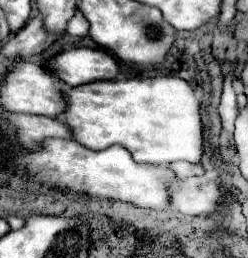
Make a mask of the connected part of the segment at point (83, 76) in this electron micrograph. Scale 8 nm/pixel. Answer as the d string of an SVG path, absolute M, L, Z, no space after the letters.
M73 48L59 52L53 58L51 70L67 86L81 86L95 80L113 80L119 72L119 66L117 60L105 50Z

